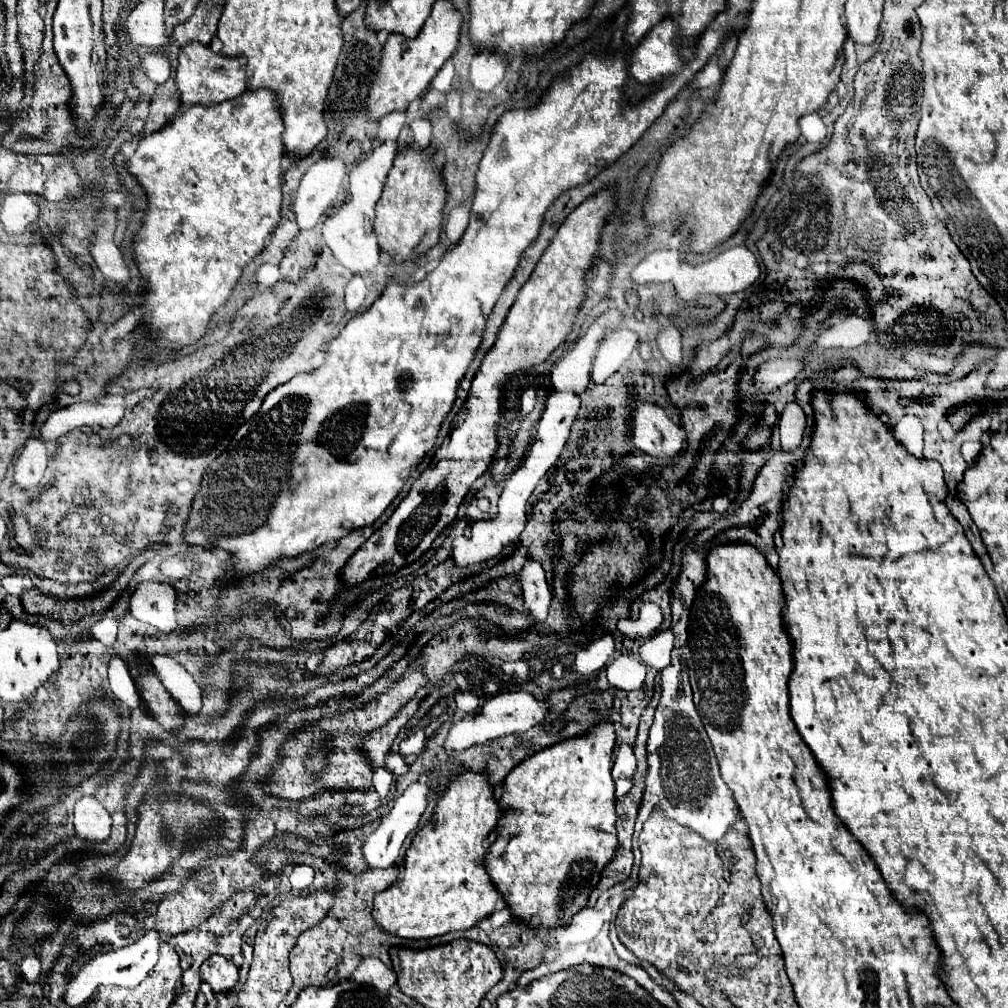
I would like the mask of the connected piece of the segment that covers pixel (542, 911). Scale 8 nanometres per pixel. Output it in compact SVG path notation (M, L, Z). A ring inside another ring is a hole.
M602 721L590 733L546 747L508 773L500 797L500 811L504 815L496 827L496 843L484 857L484 865L488 877L500 891L506 907L512 909L512 917L516 921L528 923L530 917L538 917L540 929L554 931L558 927L568 927L572 917L586 907L604 867L612 861L618 849L614 809L616 797L610 777L612 749L612 725Z

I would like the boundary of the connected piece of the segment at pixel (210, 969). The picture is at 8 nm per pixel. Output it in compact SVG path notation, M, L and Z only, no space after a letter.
M212 955L204 965L200 965L200 975L206 983L210 983L214 993L224 993L238 981L238 967L220 955Z

